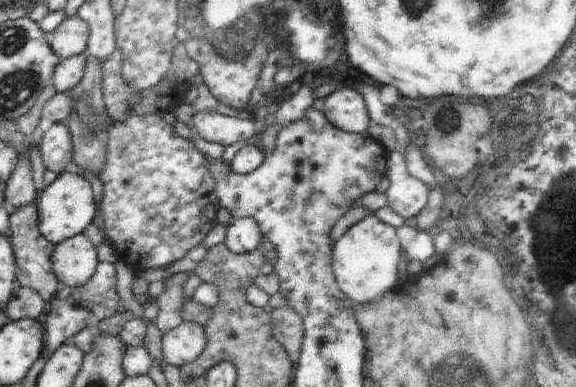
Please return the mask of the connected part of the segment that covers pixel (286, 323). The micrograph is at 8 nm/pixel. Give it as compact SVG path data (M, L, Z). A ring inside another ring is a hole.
M286 304L273 309L270 313L273 337L285 346L290 360L295 364L305 333L302 317Z

